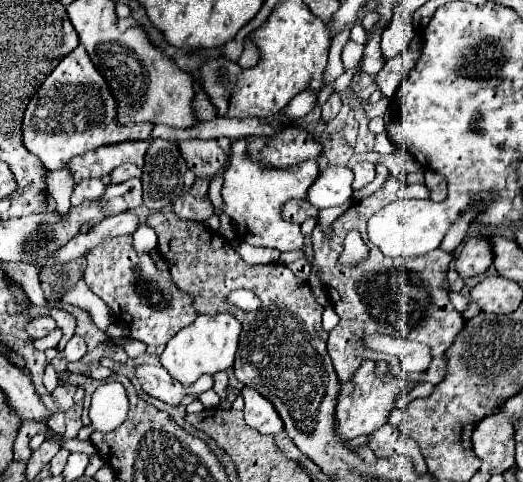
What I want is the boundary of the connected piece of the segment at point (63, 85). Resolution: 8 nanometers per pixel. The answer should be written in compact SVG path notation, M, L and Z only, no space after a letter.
M79 45L55 67L55 71L39 87L35 99L29 101L23 119L23 143L49 171L57 171L75 155L83 155L103 145L139 139L147 141L151 139L153 127L153 123L121 125L117 121L117 101L103 75L91 63L85 47Z

